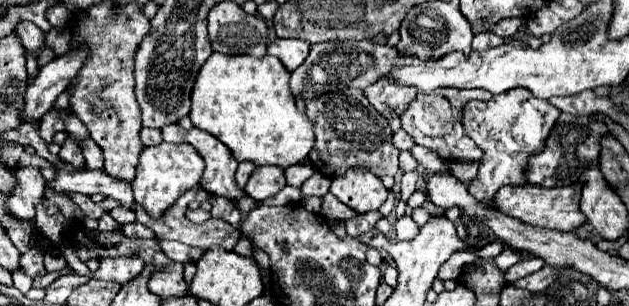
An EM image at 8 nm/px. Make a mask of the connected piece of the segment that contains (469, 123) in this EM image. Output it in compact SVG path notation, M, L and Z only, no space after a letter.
M510 89L506 93L494 95L490 101L470 101L464 107L464 129L468 137L484 151L478 163L478 175L468 185L470 195L480 201L492 201L496 191L504 185L526 185L524 173L528 169L528 157L544 149L544 141L558 121L560 111L548 101L534 99L528 89Z

